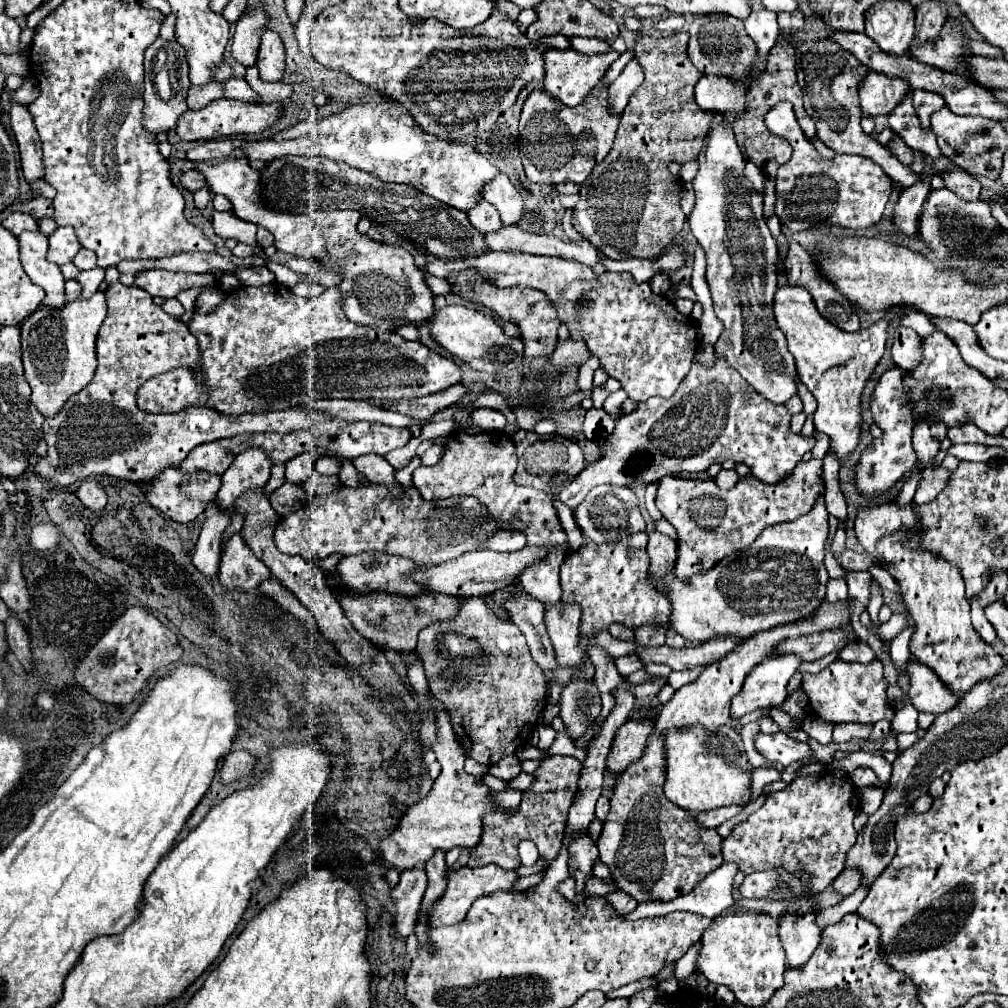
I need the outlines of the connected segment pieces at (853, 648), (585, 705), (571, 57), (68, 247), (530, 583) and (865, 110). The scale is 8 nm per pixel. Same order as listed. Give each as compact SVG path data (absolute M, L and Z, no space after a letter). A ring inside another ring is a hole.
M857 642L845 646L839 652L838 658L846 662L868 664L876 658L876 654L865 642Z
M572 680L562 690L558 706L560 716L572 734L572 740L578 740L584 734L584 730L594 722L602 708L594 682L584 680Z
M548 48L544 54L544 88L546 92L550 92L552 96L556 96L558 100L562 100L568 106L576 106L584 100L584 96L592 90L592 86L602 78L602 74L606 72L606 68L620 56L620 52L616 50L608 50L604 54L580 54L574 50L556 50L556 48Z
M60 226L56 228L50 236L48 236L50 248L48 248L48 260L62 266L72 262L72 256L76 256L76 252L82 248L80 242L76 240L76 234L72 232L72 228L68 226Z
M552 552L544 558L544 562L526 568L516 580L516 584L520 584L528 594L538 598L540 602L556 602L562 594L558 570L564 560L564 554L566 552Z
M868 72L864 76L864 82L858 86L862 114L878 116L892 112L892 108L904 98L904 92L908 92L904 80L888 78L878 72Z

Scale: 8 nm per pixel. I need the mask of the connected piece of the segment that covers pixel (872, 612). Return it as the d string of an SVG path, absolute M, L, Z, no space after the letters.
M872 579L871 582L871 597L868 603L866 610L868 611L870 619L874 624L880 624L878 614L883 605L883 597L882 590L875 579Z

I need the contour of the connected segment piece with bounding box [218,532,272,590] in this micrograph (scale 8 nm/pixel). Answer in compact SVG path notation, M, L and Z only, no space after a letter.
M236 532L224 542L218 576L220 580L224 580L224 584L232 584L232 588L256 590L256 586L272 574L266 564L252 554L252 550L244 544L244 538Z

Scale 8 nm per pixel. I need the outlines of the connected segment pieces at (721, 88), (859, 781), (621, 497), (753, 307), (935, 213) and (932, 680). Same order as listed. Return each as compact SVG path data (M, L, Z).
M702 76L696 84L696 102L702 110L718 110L730 120L744 112L746 86L742 82L734 84L728 78Z
M856 768L854 772L852 772L852 782L858 786L858 788L862 788L862 786L880 786L880 788L886 788L886 784L882 784L882 782L878 782L878 778L876 778L876 774L870 770L870 768Z
M604 484L604 486L592 488L592 490L588 492L588 496L582 500L582 504L574 510L574 518L576 518L578 528L580 528L590 540L594 540L596 544L610 542L610 540L622 538L622 536L626 536L626 534L646 530L644 518L642 518L640 508L638 508L638 498L636 498L636 494L634 494L630 488L624 488L624 486Z
M722 122L706 136L698 162L700 170L692 180L696 206L688 216L688 224L706 252L706 280L716 316L724 324L714 354L726 358L728 366L738 370L766 400L784 404L796 394L796 366L772 312L772 298L778 290L774 270L778 248L762 216L762 198L742 174L744 158L728 122Z
M948 188L930 190L920 212L918 228L920 228L920 238L926 242L928 250L936 254L936 258L946 258L952 254L976 254L982 248L996 244L996 240L1004 232L998 220L990 214L990 210L984 204L964 202Z
M908 660L904 670L910 678L908 696L916 710L940 714L956 706L958 696L952 696L952 692L948 692L944 684L936 680L936 674L928 666L920 664L918 660Z

